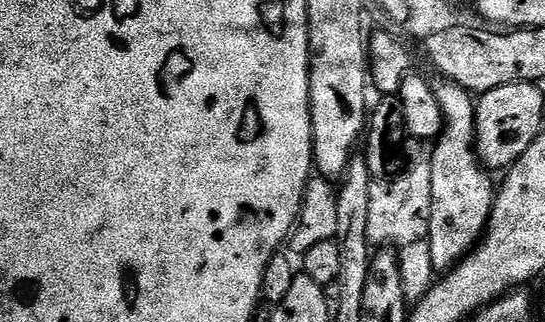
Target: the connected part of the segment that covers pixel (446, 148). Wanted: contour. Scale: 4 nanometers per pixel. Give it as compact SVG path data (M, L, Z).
M445 79L433 82L436 103L440 103L442 112L442 132L438 134L433 142L434 154L428 157L432 167L432 211L430 212L430 254L432 255L432 267L435 274L442 275L454 268L458 262L464 260L475 245L482 239L486 231L486 225L490 222L494 198L496 196L496 181L487 172L478 159L476 142L478 132L476 131L476 108L475 98L464 87Z

